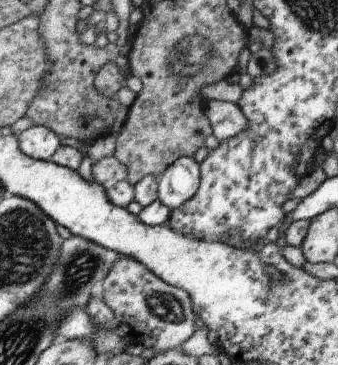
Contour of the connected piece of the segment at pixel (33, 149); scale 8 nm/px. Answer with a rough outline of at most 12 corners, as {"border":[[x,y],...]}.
{"border":[[33,124],[16,137],[19,150],[49,160],[58,136]]}

